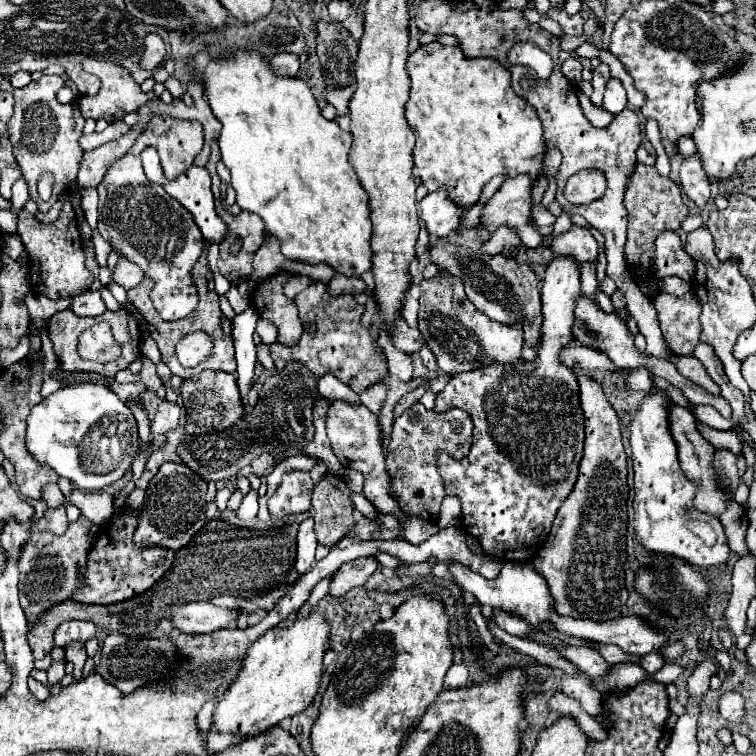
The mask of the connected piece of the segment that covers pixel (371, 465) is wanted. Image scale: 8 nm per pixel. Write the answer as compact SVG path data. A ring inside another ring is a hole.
M334 400L328 408L328 416L326 416L326 428L328 428L328 438L332 442L332 450L336 454L336 458L340 460L340 464L344 468L352 468L364 474L366 482L364 482L364 496L376 506L376 510L380 510L382 514L390 514L396 518L402 538L406 538L412 544L420 544L424 540L428 540L432 534L438 532L438 526L422 520L418 516L406 516L406 512L402 512L400 502L396 500L396 496L392 496L390 490L390 474L386 470L386 450L382 446L382 428L378 424L378 416L374 412L370 412L366 406L358 404L352 406L344 400Z

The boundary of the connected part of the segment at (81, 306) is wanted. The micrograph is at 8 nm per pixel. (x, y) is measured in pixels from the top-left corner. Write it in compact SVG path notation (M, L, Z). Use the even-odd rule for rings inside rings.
M86 290L84 294L74 298L70 310L76 312L78 316L98 316L98 314L106 312L106 304L98 290Z

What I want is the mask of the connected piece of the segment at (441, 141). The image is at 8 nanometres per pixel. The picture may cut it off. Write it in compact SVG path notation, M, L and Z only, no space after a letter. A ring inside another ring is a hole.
M430 42L410 54L408 74L412 88L404 116L416 136L414 166L418 168L420 182L428 188L428 192L444 188L454 204L468 210L478 202L484 184L498 174L504 174L506 178L528 174L532 180L542 174L542 160L546 152L542 124L534 108L512 90L510 70L498 60L466 58L458 46L440 46Z

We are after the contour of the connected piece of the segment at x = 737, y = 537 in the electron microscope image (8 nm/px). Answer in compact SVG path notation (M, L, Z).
M728 500L728 508L726 512L720 516L720 522L724 526L724 534L728 538L730 550L744 557L748 554L744 536L746 536L746 528L748 528L748 516L744 506L740 506L734 500Z

